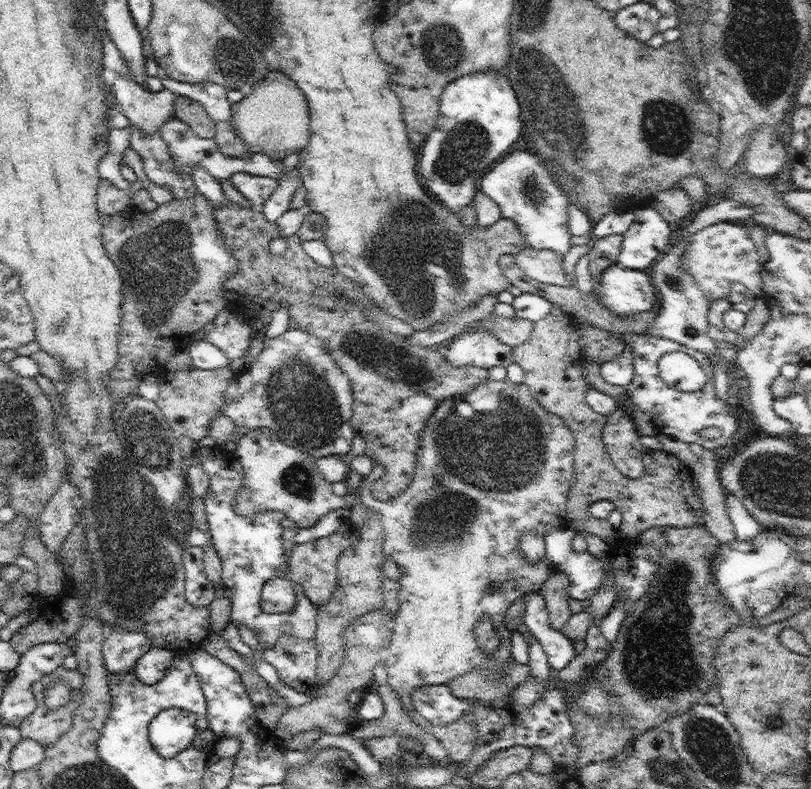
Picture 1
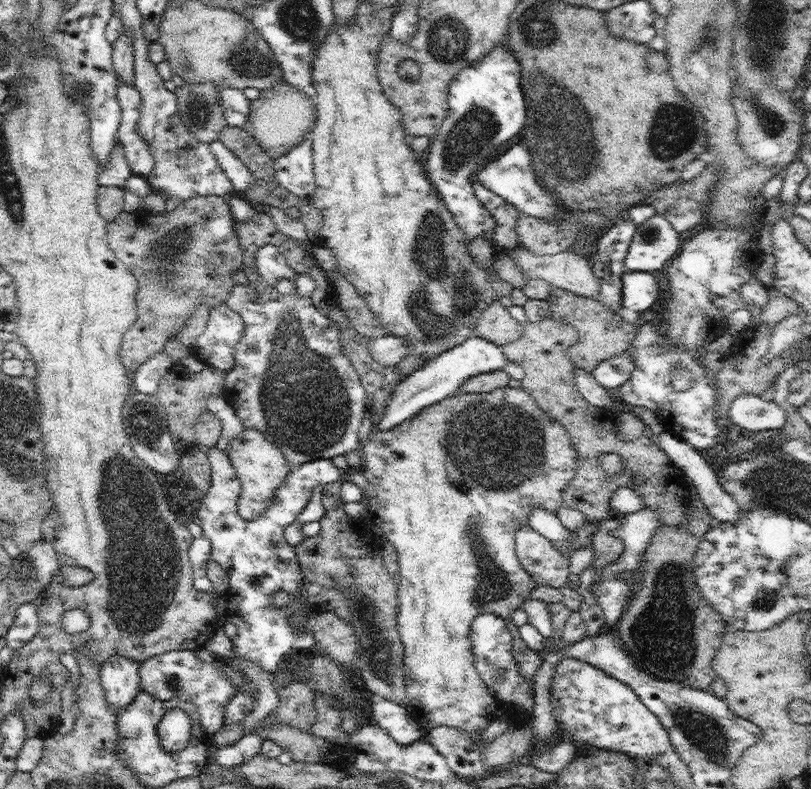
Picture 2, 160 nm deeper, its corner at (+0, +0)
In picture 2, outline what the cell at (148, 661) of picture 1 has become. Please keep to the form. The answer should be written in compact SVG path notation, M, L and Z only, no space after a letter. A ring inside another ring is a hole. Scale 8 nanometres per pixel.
M171 650L164 654L156 654L139 666L139 679L141 690L153 694L158 700L170 700L176 696L193 702L201 718L201 729L205 736L211 739L214 732L218 732L225 724L225 708L229 705L233 695L237 693L237 688L222 669L208 666L208 662L202 664L202 660L198 660L196 654L197 650Z

